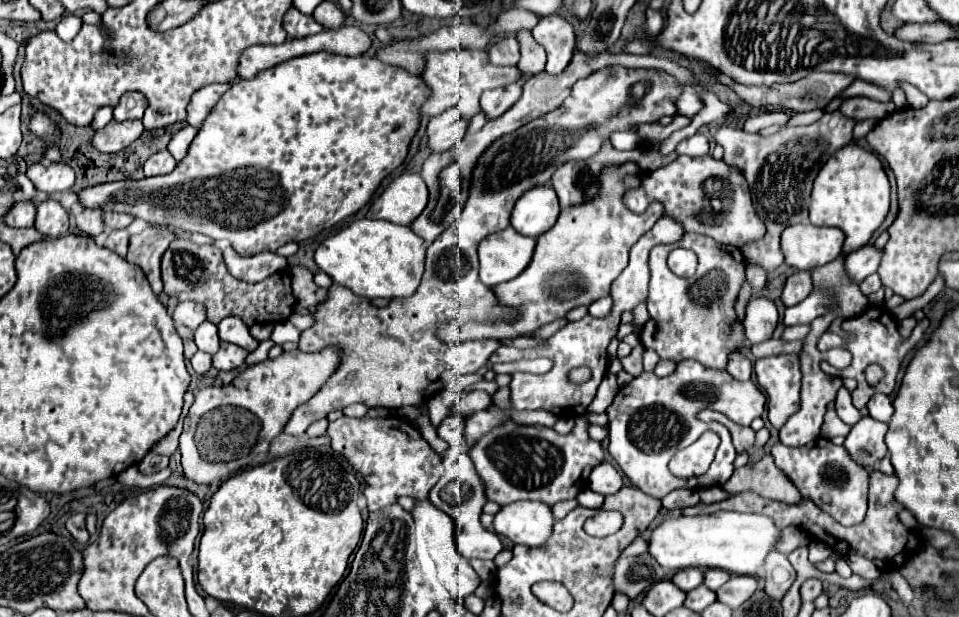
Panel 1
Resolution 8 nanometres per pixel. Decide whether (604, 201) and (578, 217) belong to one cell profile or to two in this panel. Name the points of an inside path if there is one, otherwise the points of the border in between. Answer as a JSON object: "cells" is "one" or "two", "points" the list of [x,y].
{"cells":"one","points":[[597,222]]}

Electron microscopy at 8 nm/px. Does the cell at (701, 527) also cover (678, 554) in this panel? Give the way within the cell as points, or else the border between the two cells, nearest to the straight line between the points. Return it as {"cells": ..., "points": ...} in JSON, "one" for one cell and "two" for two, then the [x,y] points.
{"cells":"one","points":[[698,546]]}

